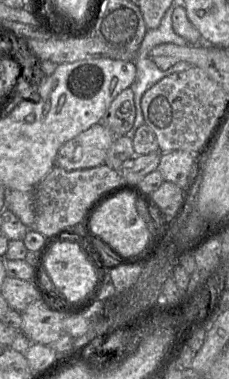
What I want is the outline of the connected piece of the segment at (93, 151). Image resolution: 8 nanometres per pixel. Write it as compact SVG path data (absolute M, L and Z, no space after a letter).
M94 124L59 149L55 166L66 170L87 169L104 164L117 136L101 124Z

